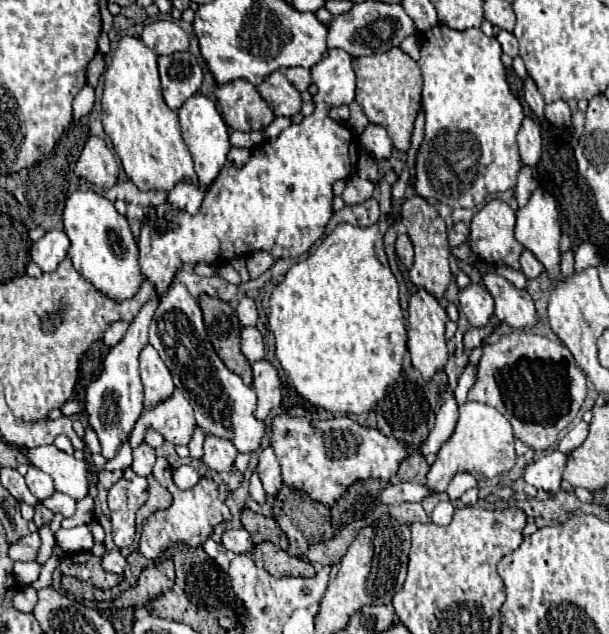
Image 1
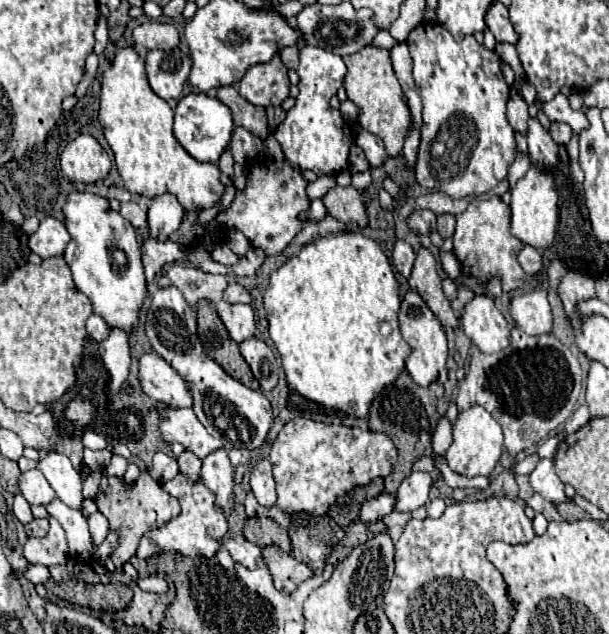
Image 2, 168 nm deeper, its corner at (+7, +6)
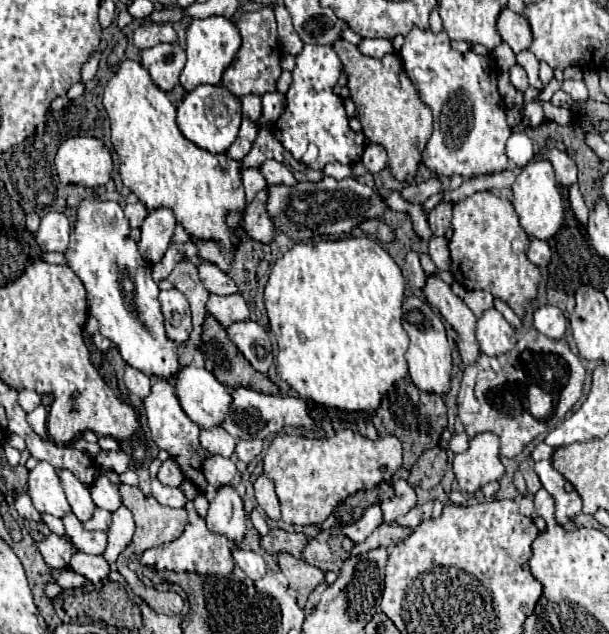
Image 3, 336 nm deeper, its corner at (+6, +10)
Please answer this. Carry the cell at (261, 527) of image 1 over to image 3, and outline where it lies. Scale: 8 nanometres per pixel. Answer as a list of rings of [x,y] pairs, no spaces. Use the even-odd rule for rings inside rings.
[[[272,528],[266,536],[260,538],[260,546],[268,554],[278,554],[278,552],[290,552],[294,558],[300,558],[302,548],[306,546],[306,536],[298,532],[286,532],[280,528]]]

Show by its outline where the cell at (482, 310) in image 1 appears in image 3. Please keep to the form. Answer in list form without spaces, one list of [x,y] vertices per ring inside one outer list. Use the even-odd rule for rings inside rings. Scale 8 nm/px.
[[[488,308],[478,318],[476,340],[484,354],[500,356],[514,348],[516,330],[506,322],[506,318],[496,308]]]

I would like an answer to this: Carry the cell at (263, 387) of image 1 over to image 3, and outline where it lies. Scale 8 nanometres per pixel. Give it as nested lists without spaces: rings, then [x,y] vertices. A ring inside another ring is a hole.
[[[246,320],[246,322],[232,324],[226,332],[232,338],[232,342],[238,346],[238,350],[246,356],[246,360],[258,372],[268,374],[274,358],[272,358],[270,336],[266,334],[266,330],[260,324]]]

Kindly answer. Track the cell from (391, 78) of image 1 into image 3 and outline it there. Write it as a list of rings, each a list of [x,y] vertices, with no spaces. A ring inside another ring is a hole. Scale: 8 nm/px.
[[[338,40],[338,44],[334,44],[334,50],[342,60],[344,72],[348,74],[350,98],[356,104],[356,116],[364,128],[364,136],[370,142],[386,148],[388,168],[398,182],[412,182],[426,142],[432,136],[430,108],[418,98],[418,92],[406,76],[396,54],[386,54],[382,60],[376,60],[364,56],[358,46],[346,40]]]

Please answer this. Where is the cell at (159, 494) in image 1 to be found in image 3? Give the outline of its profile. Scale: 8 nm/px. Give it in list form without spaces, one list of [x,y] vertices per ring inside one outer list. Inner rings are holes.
[[[122,484],[120,486],[120,498],[122,498],[122,504],[132,512],[134,516],[134,522],[136,522],[136,532],[134,532],[134,540],[130,542],[130,546],[118,556],[118,570],[122,576],[128,576],[128,558],[132,554],[142,554],[144,550],[148,548],[154,548],[154,546],[160,546],[160,544],[166,544],[166,542],[172,542],[176,540],[184,526],[186,526],[186,510],[184,508],[168,508],[168,506],[162,506],[154,496],[146,496],[138,486],[126,486]]]

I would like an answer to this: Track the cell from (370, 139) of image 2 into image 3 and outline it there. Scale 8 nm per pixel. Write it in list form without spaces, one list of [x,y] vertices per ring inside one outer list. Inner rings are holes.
[[[368,144],[366,150],[364,150],[364,156],[362,156],[362,162],[364,162],[368,172],[372,172],[372,174],[380,172],[386,166],[386,150],[384,150],[384,146]]]

